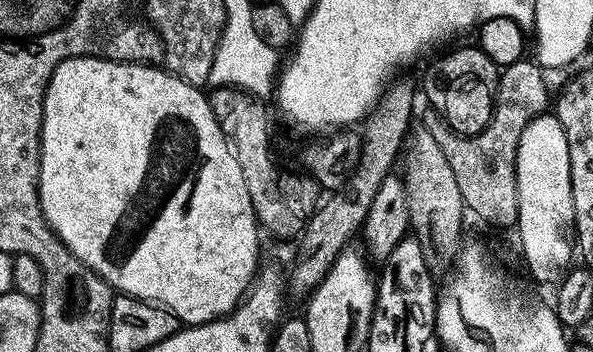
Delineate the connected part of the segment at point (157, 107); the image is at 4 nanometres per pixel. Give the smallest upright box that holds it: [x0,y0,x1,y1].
[37,58,261,326]

